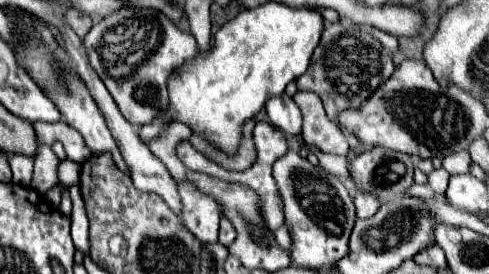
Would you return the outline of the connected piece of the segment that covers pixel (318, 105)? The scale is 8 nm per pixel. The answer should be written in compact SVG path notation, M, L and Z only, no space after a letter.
M296 92L294 102L304 116L302 140L306 144L338 156L346 156L350 152L346 134L326 116L320 96L314 92Z

